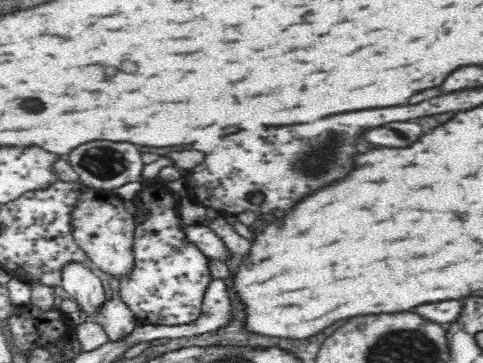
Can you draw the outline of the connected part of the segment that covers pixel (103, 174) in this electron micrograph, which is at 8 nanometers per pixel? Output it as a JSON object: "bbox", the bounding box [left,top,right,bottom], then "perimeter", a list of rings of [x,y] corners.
{"bbox":[69,140,149,190],"perimeter":[[[95,140],[89,144],[83,144],[75,148],[69,154],[69,164],[73,170],[79,174],[79,180],[85,184],[87,190],[117,190],[127,182],[149,182],[143,178],[143,162],[141,162],[141,152],[137,150],[135,144],[127,142],[109,142],[109,140]]]}

